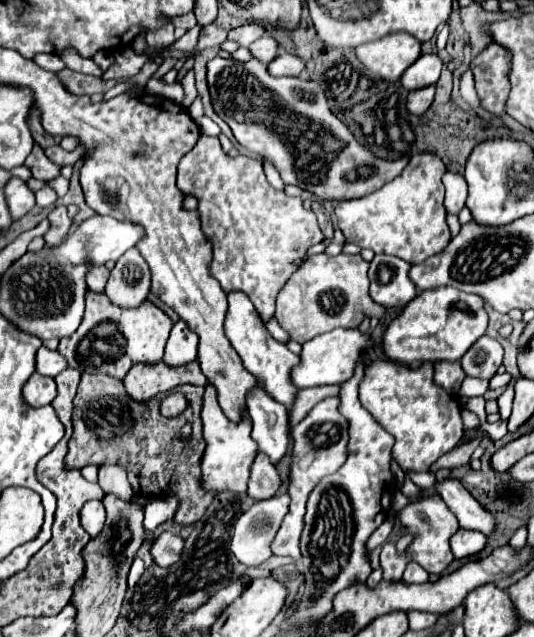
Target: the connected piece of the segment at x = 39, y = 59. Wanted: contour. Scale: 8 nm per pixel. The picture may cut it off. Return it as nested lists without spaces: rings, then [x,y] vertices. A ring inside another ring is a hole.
[[[53,53],[37,54],[33,60],[43,69],[54,73],[57,73],[66,67],[61,58]]]

